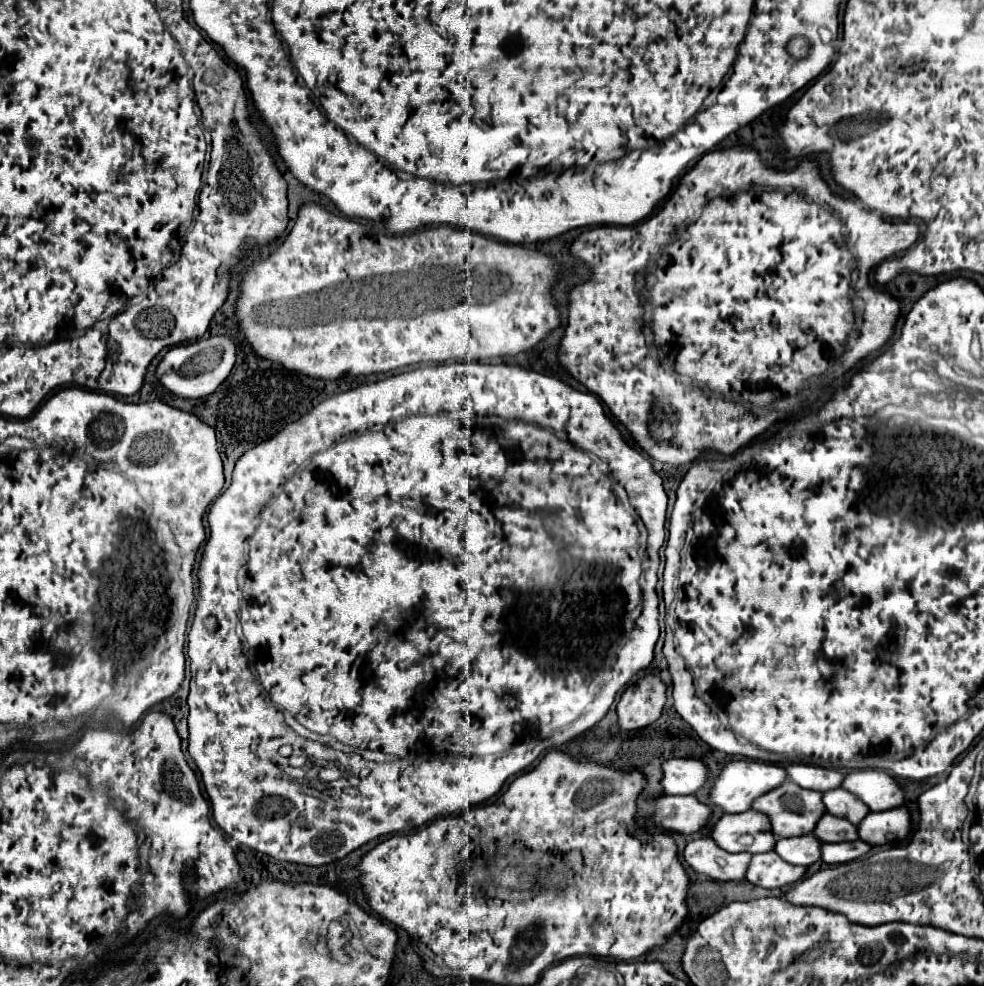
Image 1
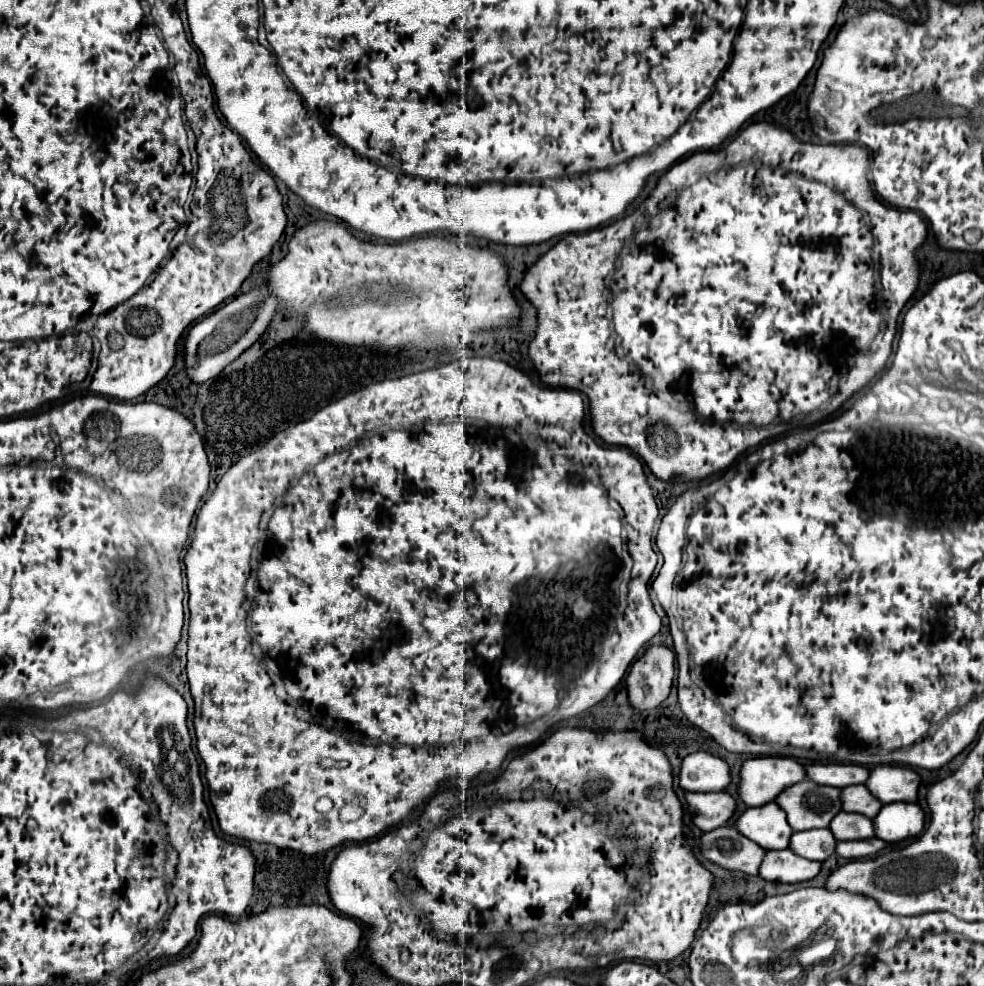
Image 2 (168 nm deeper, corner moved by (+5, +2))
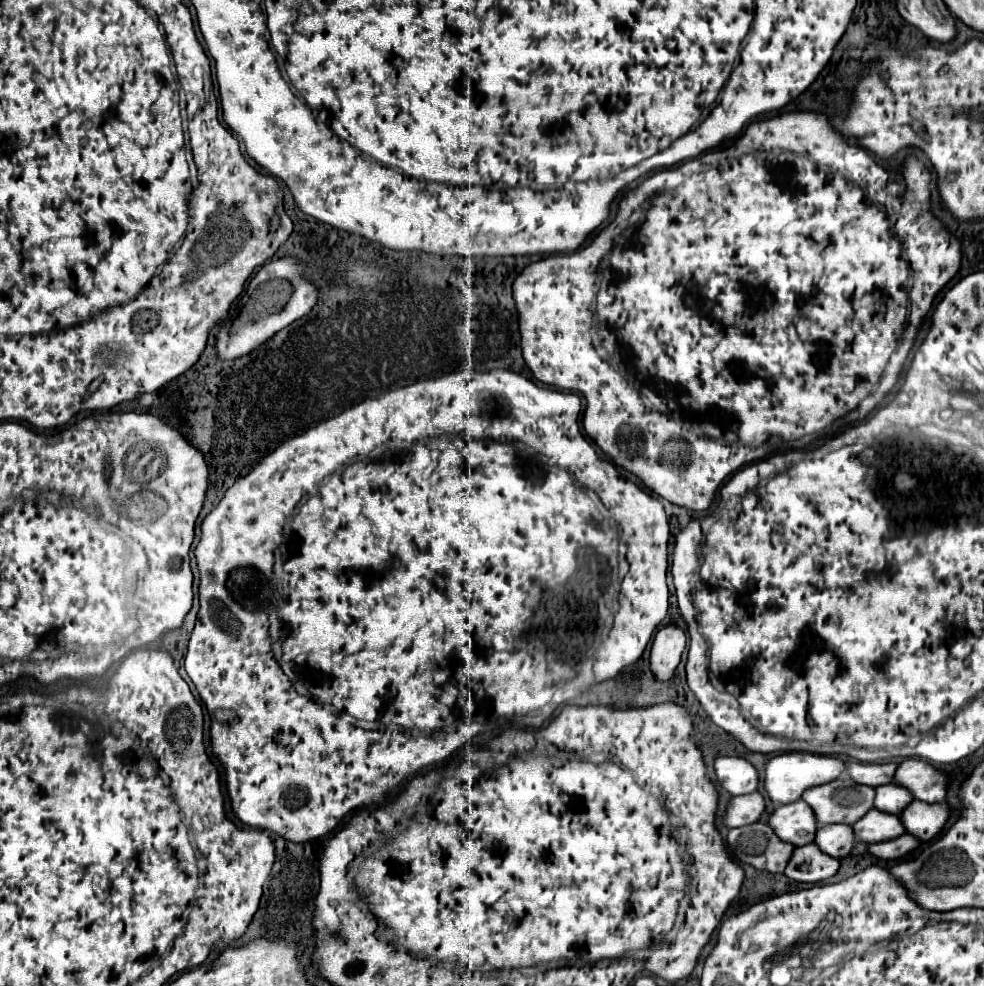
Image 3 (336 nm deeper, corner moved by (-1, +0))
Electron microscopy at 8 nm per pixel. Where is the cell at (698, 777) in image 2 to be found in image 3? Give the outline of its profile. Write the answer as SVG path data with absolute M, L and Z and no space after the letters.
M718 757L714 761L714 773L730 795L746 795L758 787L756 769L742 757Z

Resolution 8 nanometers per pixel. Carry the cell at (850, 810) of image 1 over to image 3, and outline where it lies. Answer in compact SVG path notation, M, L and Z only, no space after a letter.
M892 783L876 787L874 807L878 811L898 815L910 801L912 801L912 795L904 787L898 787L898 785L892 785Z

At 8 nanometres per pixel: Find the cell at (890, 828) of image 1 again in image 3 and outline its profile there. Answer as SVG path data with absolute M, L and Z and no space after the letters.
M912 801L902 813L900 821L906 829L906 833L914 835L918 841L932 841L944 827L948 819L948 805L944 803L920 803Z

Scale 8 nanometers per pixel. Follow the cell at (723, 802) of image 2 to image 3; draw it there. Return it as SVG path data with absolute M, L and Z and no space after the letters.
M758 791L748 795L738 795L726 803L724 823L728 829L744 827L744 825L756 823L762 813L764 813L764 799Z

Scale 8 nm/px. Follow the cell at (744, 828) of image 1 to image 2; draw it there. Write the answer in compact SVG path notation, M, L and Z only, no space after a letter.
M778 803L746 809L736 819L736 827L742 835L750 837L764 849L786 849L794 833L786 821L784 809L780 809Z

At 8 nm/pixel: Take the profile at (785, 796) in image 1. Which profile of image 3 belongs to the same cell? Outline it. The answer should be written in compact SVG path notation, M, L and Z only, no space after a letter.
M836 779L826 785L806 789L802 795L816 817L816 823L852 825L874 807L874 789L854 783L852 779Z

